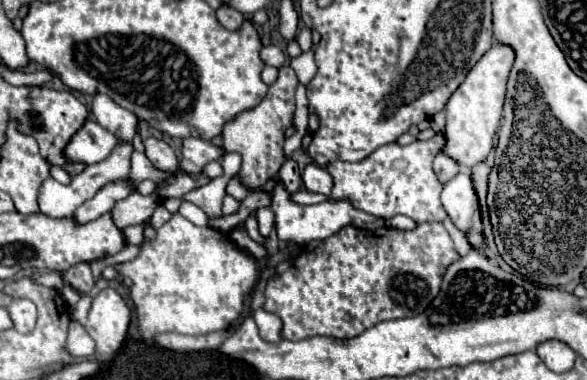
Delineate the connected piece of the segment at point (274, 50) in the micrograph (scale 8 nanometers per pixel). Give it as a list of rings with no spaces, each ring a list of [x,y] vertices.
[[[272,44],[264,46],[260,56],[262,56],[262,60],[266,60],[266,64],[274,64],[274,60],[276,60],[276,68],[280,68],[284,64],[284,60],[286,60],[284,52],[278,46],[272,46]]]

